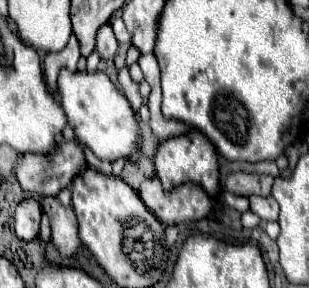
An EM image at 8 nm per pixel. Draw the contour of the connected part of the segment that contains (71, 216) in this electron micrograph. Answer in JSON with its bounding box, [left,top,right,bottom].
[43,197,81,257]

